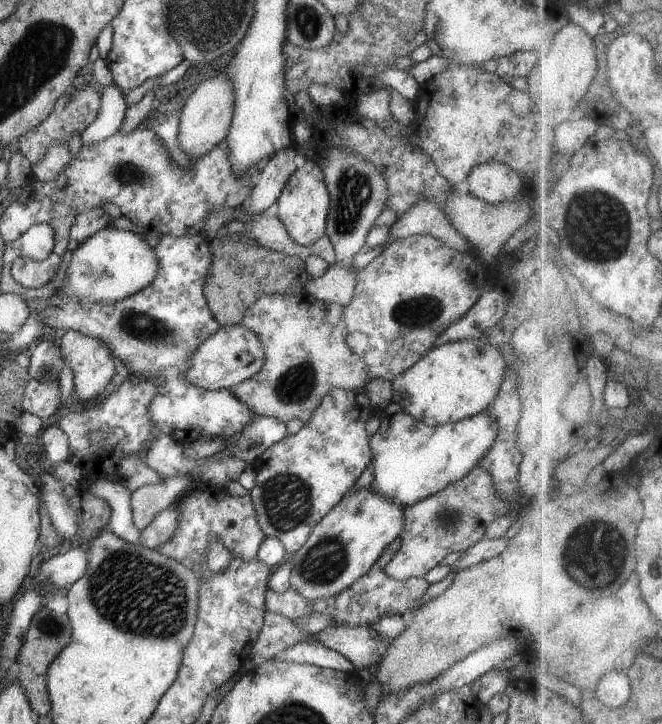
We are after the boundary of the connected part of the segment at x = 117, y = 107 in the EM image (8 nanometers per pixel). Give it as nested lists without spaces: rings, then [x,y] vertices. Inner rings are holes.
[[[114,84],[101,91],[101,107],[97,119],[81,132],[84,145],[97,145],[119,132],[124,120],[127,104],[123,92]]]

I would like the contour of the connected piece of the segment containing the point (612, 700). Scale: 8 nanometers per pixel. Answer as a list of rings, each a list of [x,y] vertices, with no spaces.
[[[613,670],[599,684],[599,699],[610,708],[624,707],[632,698],[633,680],[630,671]]]

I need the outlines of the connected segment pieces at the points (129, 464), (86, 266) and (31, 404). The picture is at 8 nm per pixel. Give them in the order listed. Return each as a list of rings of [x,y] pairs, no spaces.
[[[126,455],[119,460],[120,484],[123,484],[129,491],[138,490],[146,485],[155,485],[164,478],[155,470],[152,470],[143,462],[143,457],[138,455]]]
[[[108,226],[88,237],[73,252],[71,263],[68,265],[67,277],[54,295],[60,295],[63,299],[71,299],[72,297],[75,300],[86,299],[91,303],[97,303],[98,301],[118,302],[150,286],[158,274],[158,269],[159,260],[154,249],[138,232],[123,231]]]
[[[31,378],[23,394],[22,408],[24,412],[46,420],[60,408],[60,399],[59,381],[42,384]]]

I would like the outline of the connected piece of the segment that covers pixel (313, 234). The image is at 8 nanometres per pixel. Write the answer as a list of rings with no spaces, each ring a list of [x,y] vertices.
[[[317,158],[307,159],[304,166],[292,173],[275,202],[278,208],[276,216],[285,226],[287,237],[305,247],[310,247],[325,234],[329,211],[329,190],[325,185],[324,177]]]

